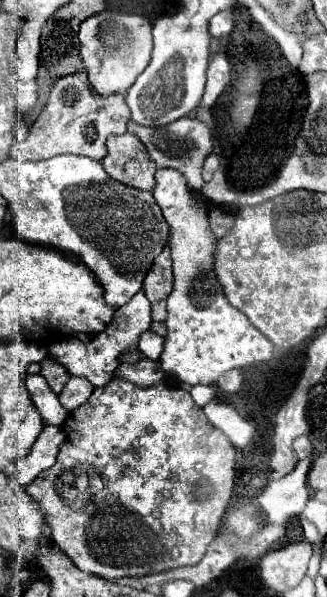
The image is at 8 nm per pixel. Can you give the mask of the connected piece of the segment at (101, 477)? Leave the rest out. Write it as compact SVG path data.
M113 379L105 387L99 387L93 391L93 395L75 411L69 413L61 429L67 433L67 441L59 447L57 463L43 471L29 487L29 495L33 495L39 503L41 509L45 511L45 517L49 519L51 527L51 539L53 543L65 551L65 555L85 573L99 575L103 579L117 579L117 577L141 577L141 575L151 575L151 573L161 573L165 569L173 567L183 567L183 565L197 565L209 543L215 539L219 521L229 505L229 499L233 495L235 487L235 449L231 441L221 433L217 427L209 423L205 417L203 409L195 405L191 399L189 391L185 389L171 389L165 383L153 385L153 387L137 387L133 383L127 383L123 379Z

